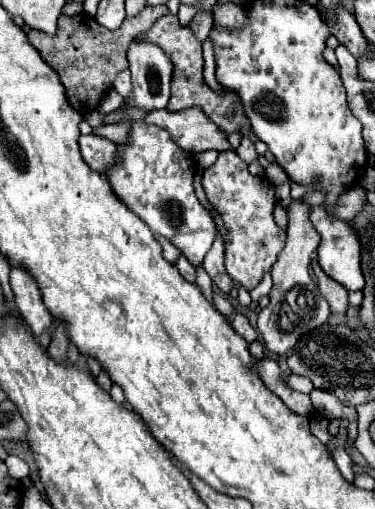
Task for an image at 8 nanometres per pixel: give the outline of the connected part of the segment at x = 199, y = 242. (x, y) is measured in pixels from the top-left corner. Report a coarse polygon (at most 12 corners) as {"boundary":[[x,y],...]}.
{"boundary":[[133,121],[115,195],[199,267],[215,223],[195,163],[167,131]]}

